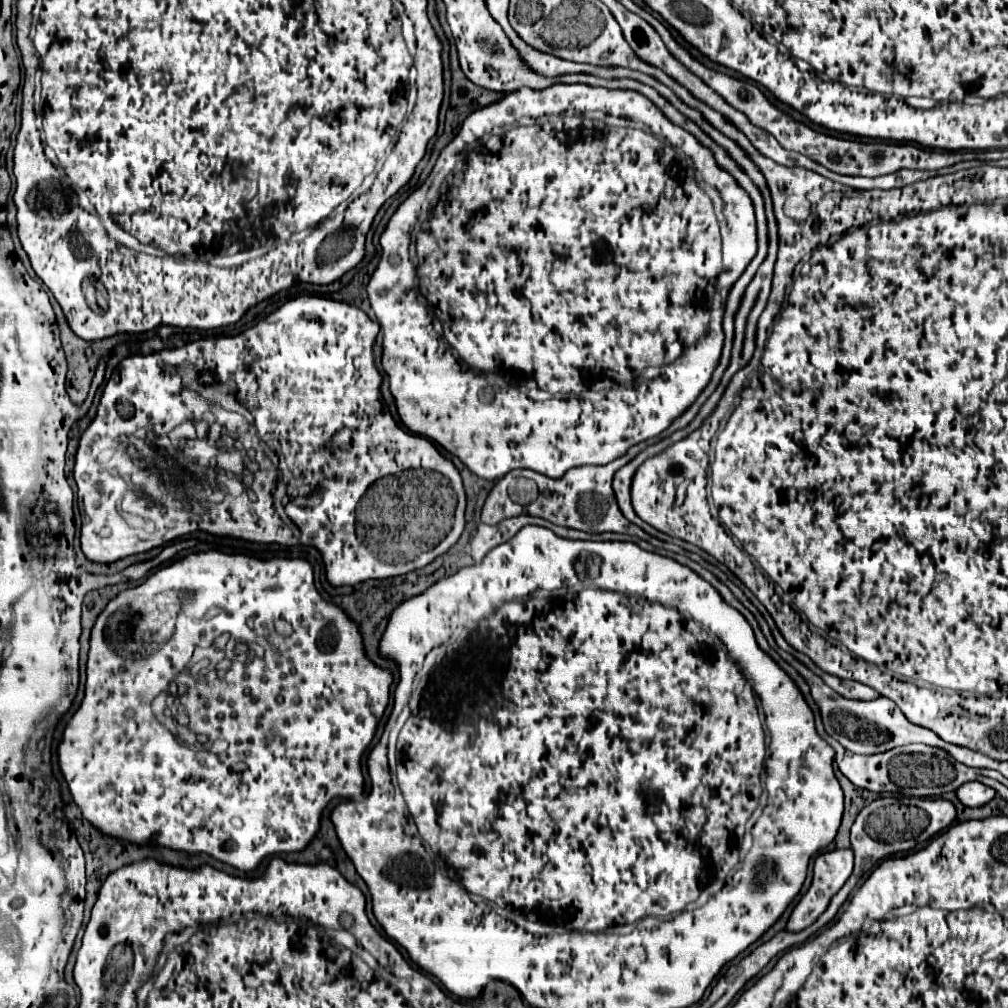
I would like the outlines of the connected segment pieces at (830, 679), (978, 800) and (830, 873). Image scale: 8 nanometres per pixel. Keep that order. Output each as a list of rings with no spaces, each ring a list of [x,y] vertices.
[[[800,659],[804,665],[808,665],[808,669],[810,671],[814,671],[818,677],[822,677],[822,681],[828,685],[828,687],[832,687],[836,693],[840,693],[842,697],[846,697],[846,699],[862,699],[862,701],[870,701],[870,699],[878,699],[880,697],[880,693],[878,691],[874,691],[874,689],[870,689],[868,685],[862,685],[862,683],[858,683],[858,681],[850,681],[850,679],[838,679],[838,677],[834,677],[834,675],[828,675],[828,673],[824,673],[822,669],[818,669],[810,659]]]
[[[972,781],[962,785],[958,791],[958,799],[966,805],[966,807],[982,807],[986,803],[990,803],[996,797],[996,791],[984,783]]]
[[[834,849],[822,853],[814,861],[814,879],[808,893],[798,901],[794,907],[786,929],[788,931],[802,931],[804,927],[812,925],[822,911],[826,911],[832,895],[848,881],[854,867],[854,853],[852,849]]]

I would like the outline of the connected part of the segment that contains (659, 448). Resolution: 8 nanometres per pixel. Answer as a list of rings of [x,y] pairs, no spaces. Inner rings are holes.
[[[672,437],[662,439],[660,443],[656,443],[656,445],[648,447],[648,449],[644,449],[644,451],[642,451],[642,453],[640,453],[634,461],[630,461],[628,465],[624,465],[624,467],[622,467],[622,469],[614,475],[612,487],[614,487],[614,493],[616,493],[616,499],[618,499],[620,511],[624,513],[624,517],[626,517],[628,521],[636,523],[636,525],[638,525],[638,527],[642,527],[646,533],[650,533],[650,535],[654,535],[654,537],[658,537],[658,539],[662,539],[662,541],[676,543],[676,545],[684,547],[684,545],[686,545],[686,541],[674,539],[674,537],[670,537],[670,535],[666,535],[666,533],[662,533],[662,531],[654,529],[654,527],[652,527],[652,525],[648,525],[646,521],[642,521],[642,519],[636,515],[636,511],[632,509],[632,501],[630,501],[630,485],[632,485],[632,479],[634,479],[634,473],[638,471],[638,467],[640,467],[646,459],[650,459],[650,457],[654,457],[654,455],[662,453],[662,451],[664,451],[670,443],[674,443],[674,439],[672,439]]]

